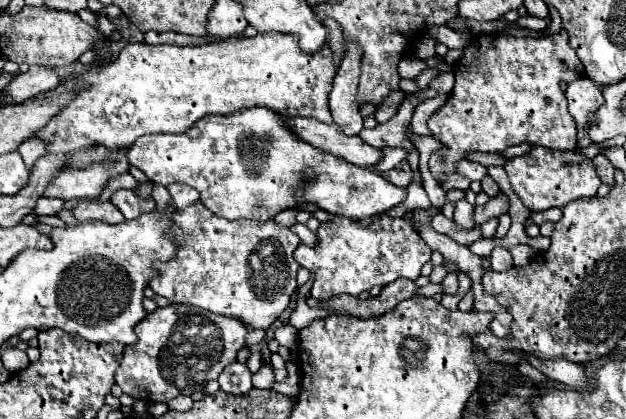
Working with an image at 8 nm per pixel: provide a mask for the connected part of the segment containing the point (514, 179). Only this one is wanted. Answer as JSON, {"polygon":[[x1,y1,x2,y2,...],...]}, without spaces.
{"polygon":[[533,145,529,153,515,159,507,159,503,167,507,171,513,191,529,211,545,211,551,207,563,207,573,199,593,197,597,195,597,189,601,185,593,161,587,159,579,149,553,151,547,147]]}

